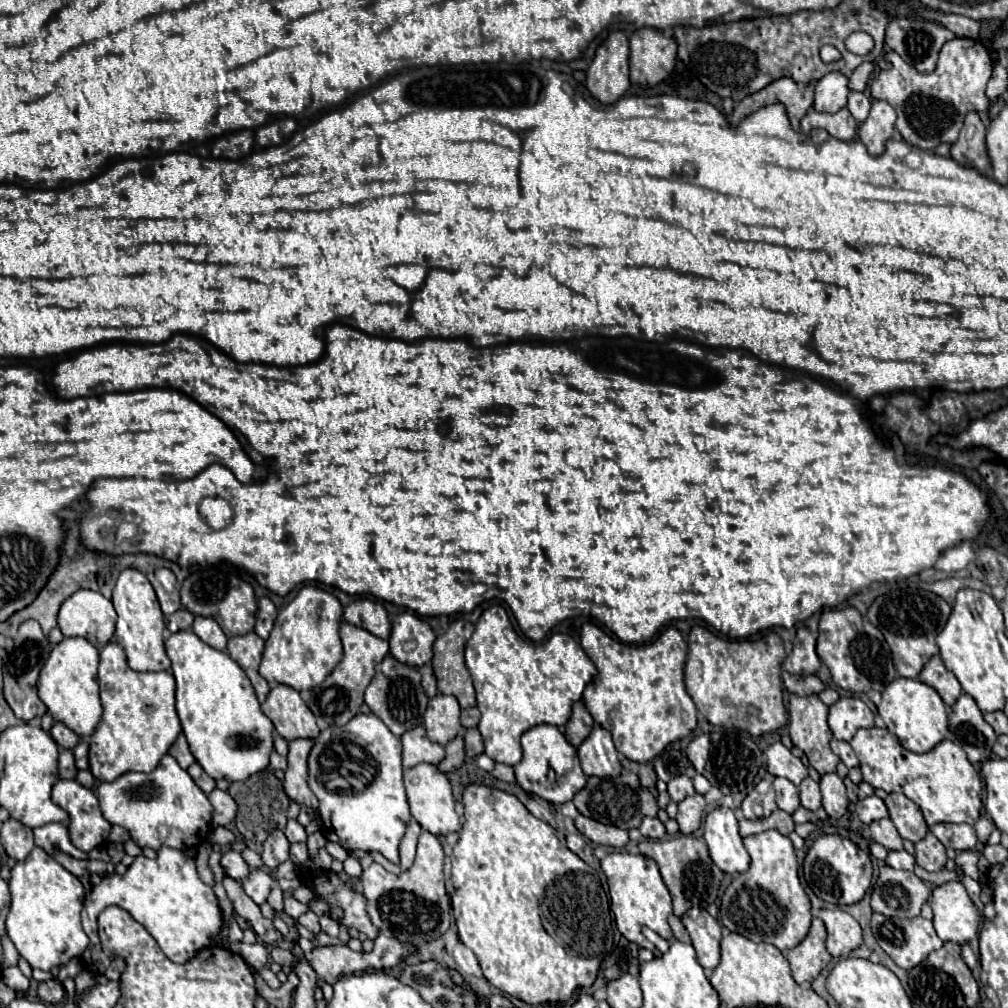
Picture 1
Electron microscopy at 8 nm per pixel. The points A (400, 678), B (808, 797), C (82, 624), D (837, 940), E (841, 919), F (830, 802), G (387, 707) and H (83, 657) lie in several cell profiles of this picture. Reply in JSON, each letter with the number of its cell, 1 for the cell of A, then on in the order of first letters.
{"A":1,"B":2,"C":3,"D":4,"E":4,"F":5,"G":1,"H":6}

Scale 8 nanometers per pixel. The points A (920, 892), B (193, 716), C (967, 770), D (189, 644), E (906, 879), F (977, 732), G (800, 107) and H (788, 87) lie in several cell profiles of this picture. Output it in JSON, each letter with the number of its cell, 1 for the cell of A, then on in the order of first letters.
{"A":1,"B":2,"C":3,"D":2,"E":1,"F":4,"G":5,"H":5}

